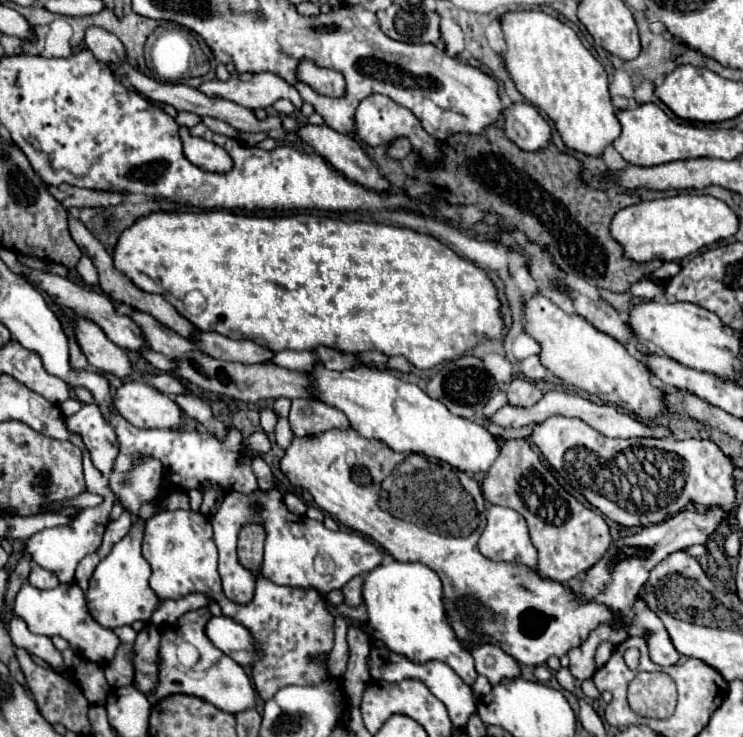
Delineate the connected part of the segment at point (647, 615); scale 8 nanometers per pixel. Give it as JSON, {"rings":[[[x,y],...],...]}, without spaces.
{"rings":[[[638,595],[634,603],[634,617],[628,623],[628,633],[646,639],[650,659],[656,665],[676,665],[678,663],[680,653],[670,643],[670,635],[666,627],[662,627],[662,621],[658,619],[658,615],[650,611],[650,607],[646,607],[646,601],[642,599],[642,595]]]}

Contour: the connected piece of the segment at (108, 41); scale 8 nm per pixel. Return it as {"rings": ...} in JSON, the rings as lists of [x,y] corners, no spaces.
{"rings":[[[88,27],[84,41],[88,49],[94,53],[94,57],[102,63],[118,63],[126,57],[122,41],[102,27]]]}

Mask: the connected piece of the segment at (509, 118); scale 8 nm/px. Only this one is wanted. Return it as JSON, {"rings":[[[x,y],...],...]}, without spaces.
{"rings":[[[514,103],[502,113],[506,137],[526,151],[538,151],[550,143],[550,125],[530,103]]]}

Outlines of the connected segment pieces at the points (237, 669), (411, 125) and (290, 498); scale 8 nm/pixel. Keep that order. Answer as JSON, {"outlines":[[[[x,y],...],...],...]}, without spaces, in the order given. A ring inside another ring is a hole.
{"outlines":[[[[206,607],[196,609],[196,611],[188,611],[180,617],[180,621],[174,627],[170,627],[162,633],[162,643],[160,643],[160,649],[158,649],[158,659],[160,659],[160,663],[158,663],[158,681],[160,683],[148,695],[152,705],[158,699],[164,699],[166,695],[186,693],[186,695],[206,699],[208,703],[214,703],[218,709],[228,711],[228,713],[240,713],[240,711],[246,711],[246,709],[254,707],[256,691],[250,683],[250,677],[244,673],[244,669],[238,663],[234,663],[230,657],[226,657],[222,651],[218,651],[204,633],[204,625],[210,617],[212,615]],[[178,641],[192,643],[200,651],[200,661],[192,669],[186,669],[178,663],[178,659],[176,659],[176,643]]],[[[370,95],[366,97],[358,109],[356,109],[356,131],[354,131],[354,137],[358,137],[360,141],[364,141],[366,145],[388,145],[390,141],[398,139],[398,137],[408,137],[412,141],[412,147],[414,149],[420,149],[422,151],[422,157],[424,161],[436,161],[438,159],[438,141],[434,141],[434,137],[430,137],[420,121],[414,117],[414,113],[398,103],[394,103],[392,99],[384,97],[384,95]]],[[[286,493],[284,501],[286,501],[288,509],[290,509],[294,515],[304,515],[306,509],[308,509],[308,507],[304,505],[304,501],[302,501],[298,495],[294,495],[294,493]]]]}

